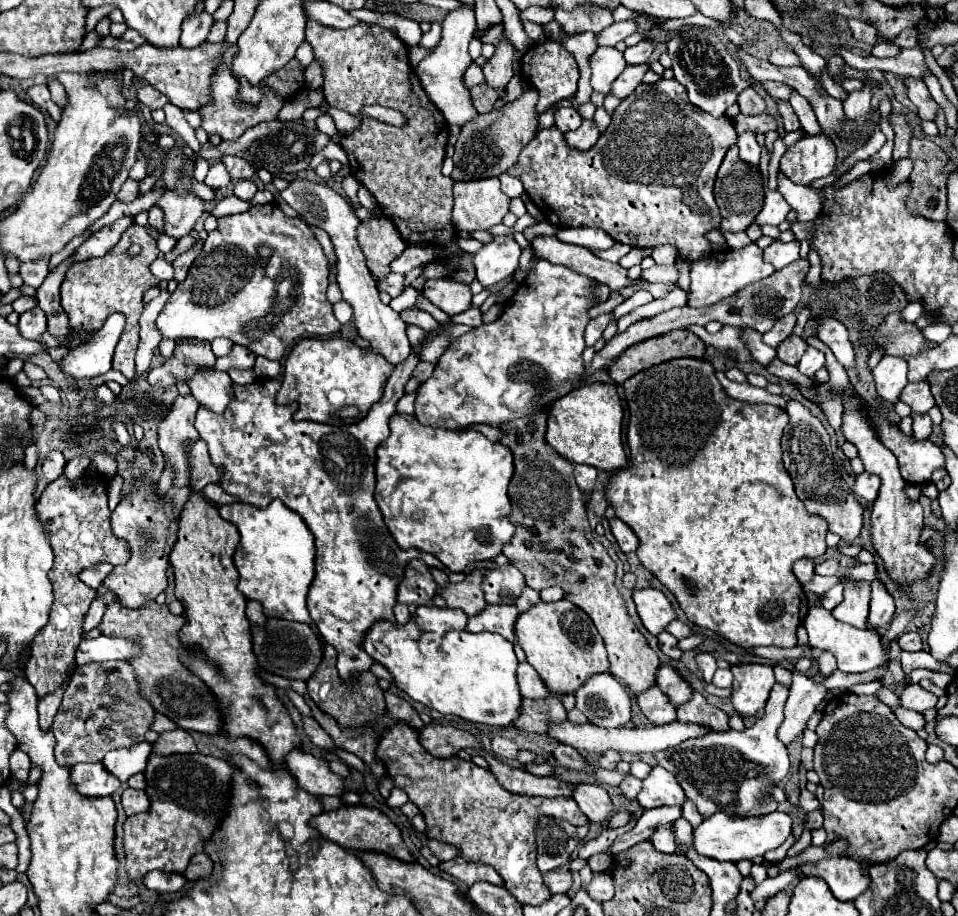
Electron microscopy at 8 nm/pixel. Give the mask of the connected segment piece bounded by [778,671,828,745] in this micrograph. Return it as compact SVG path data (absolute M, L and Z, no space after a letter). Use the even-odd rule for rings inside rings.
M794 671L794 681L784 707L786 719L778 731L782 743L788 745L806 729L810 715L816 711L816 705L826 697L826 693L828 689L822 683Z

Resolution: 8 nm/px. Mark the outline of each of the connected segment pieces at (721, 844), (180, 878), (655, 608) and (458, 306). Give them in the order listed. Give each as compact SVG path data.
M722 811L702 821L700 827L694 829L694 847L700 855L708 855L720 861L740 861L764 857L764 853L780 847L792 835L792 817L788 813L768 813L754 819L728 819Z
M152 871L148 879L144 879L144 885L156 893L176 893L186 885L184 875L164 875L162 871Z
M652 587L640 589L640 591L634 591L632 597L636 603L636 611L642 619L642 625L652 635L658 635L660 631L664 631L664 627L676 617L668 597L660 589L652 589Z
M448 277L426 281L424 295L426 295L426 299L430 299L436 307L440 307L450 317L472 307L470 287L460 285Z

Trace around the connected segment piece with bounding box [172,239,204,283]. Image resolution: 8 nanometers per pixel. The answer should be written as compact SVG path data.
M196 241L194 243L194 247L190 247L188 251L184 251L172 265L174 265L174 279L178 281L178 283L182 283L184 279L186 279L186 273L188 273L188 269L190 269L190 265L192 265L192 261L200 255L200 251L202 251L202 245L204 245L204 241Z

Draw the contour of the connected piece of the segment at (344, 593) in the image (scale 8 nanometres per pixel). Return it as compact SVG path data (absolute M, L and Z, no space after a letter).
M410 353L410 359L394 367L394 373L390 375L382 399L372 405L366 419L358 421L356 425L348 427L332 427L332 425L320 425L314 421L294 421L293 415L298 404L276 405L274 397L280 389L280 381L276 379L260 379L250 385L236 385L236 399L232 399L232 407L228 407L228 415L216 415L208 411L206 407L198 409L196 415L196 429L200 437L208 443L210 457L216 465L224 467L224 479L222 489L230 495L236 495L240 501L266 507L268 501L280 499L284 505L288 505L292 511L296 511L302 521L308 525L316 539L316 575L310 585L308 593L308 609L310 617L318 627L318 633L322 635L324 643L332 645L338 653L338 673L340 679L346 683L352 683L354 675L360 671L370 671L374 665L374 659L364 651L362 641L364 635L370 631L370 627L378 621L390 621L394 619L394 605L396 605L396 591L400 581L404 579L406 565L412 559L420 559L430 567L438 567L446 572L449 581L458 583L466 578L463 573L452 573L440 563L440 559L432 557L430 553L416 551L416 549L400 549L390 535L382 511L376 503L374 489L376 489L376 449L382 441L390 435L390 417L394 415L396 401L404 395L404 385L410 379L410 373L414 371L416 363L420 359Z

